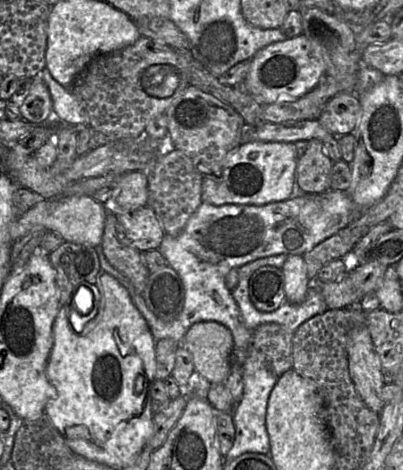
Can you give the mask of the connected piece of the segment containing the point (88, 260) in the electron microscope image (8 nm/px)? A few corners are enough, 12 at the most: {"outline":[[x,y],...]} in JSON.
{"outline":[[64,241],[47,255],[60,305],[78,285],[95,285],[94,247]]}

